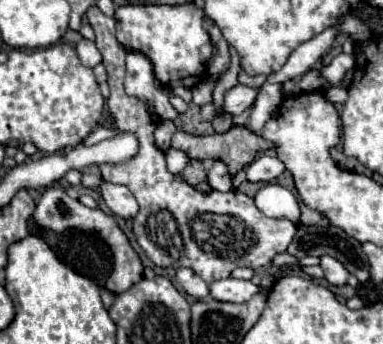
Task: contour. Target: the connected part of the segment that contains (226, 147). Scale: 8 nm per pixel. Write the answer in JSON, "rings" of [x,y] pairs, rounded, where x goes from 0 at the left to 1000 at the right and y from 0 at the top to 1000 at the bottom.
{"rings":[[[603,366],[603,378],[546,395],[504,395],[483,384],[457,384],[446,401],[446,430],[478,436],[493,448],[499,465],[535,465],[535,459],[577,459],[614,506],[640,477],[661,471],[671,442],[713,436],[713,413],[687,407],[676,390],[655,384],[645,366]]]}

